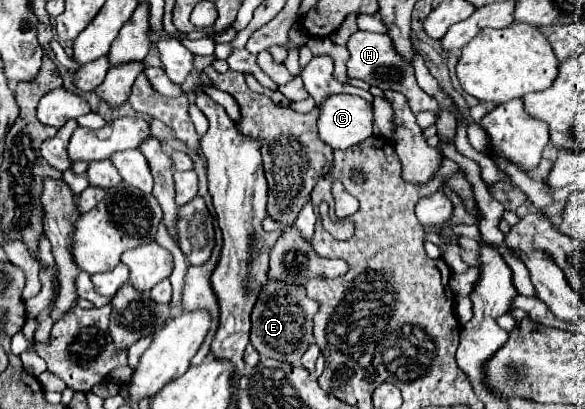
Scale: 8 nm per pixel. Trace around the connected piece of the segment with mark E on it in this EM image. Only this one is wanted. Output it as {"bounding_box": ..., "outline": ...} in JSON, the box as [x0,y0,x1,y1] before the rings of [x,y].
{"bounding_box":[251,281,319,365],"outline":[[[267,281],[259,293],[259,301],[251,313],[251,345],[261,357],[271,357],[289,365],[299,365],[313,337],[313,315],[319,311],[319,301],[309,299],[305,287],[283,285],[283,281]]]}

